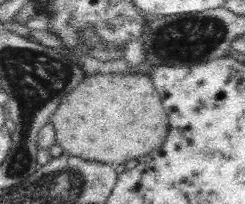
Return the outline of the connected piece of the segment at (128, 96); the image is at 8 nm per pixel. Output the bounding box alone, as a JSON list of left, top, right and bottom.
[53,72,171,166]

